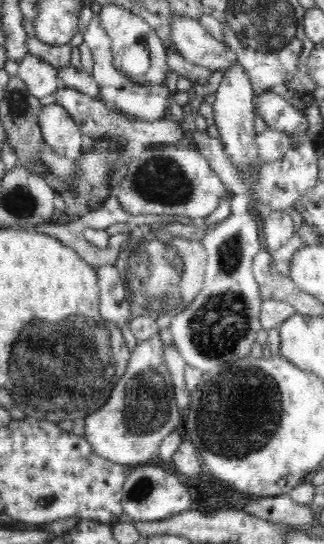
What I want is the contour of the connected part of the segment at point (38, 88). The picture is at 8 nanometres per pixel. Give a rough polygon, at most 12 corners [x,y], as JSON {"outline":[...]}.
{"outline":[[25,55],[17,75],[29,93],[44,101],[59,89],[57,69]]}

